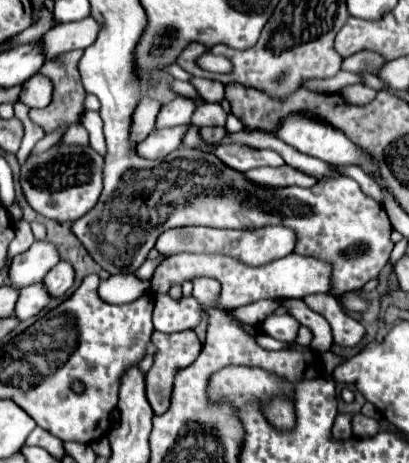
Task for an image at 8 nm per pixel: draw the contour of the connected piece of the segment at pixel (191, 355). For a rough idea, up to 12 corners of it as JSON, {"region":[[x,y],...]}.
{"region":[[194,330],[154,332],[146,374],[154,414],[170,406],[174,376],[198,358]]}

